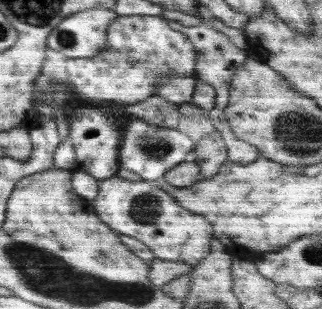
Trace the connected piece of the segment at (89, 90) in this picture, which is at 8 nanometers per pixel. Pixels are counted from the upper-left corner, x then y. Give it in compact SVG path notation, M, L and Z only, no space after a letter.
M116 16L106 30L106 46L94 56L66 60L69 84L76 96L132 104L154 94L160 79L186 75L195 77L196 48L182 34L168 26L160 16Z

